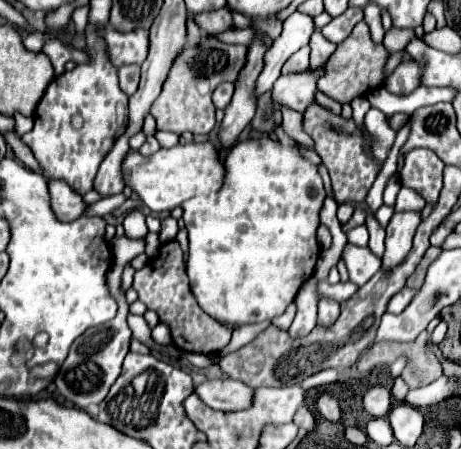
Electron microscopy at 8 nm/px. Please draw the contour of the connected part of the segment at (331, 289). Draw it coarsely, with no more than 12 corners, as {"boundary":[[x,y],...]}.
{"boundary":[[351,281],[329,285],[319,283],[319,297],[345,301],[359,287]]}

